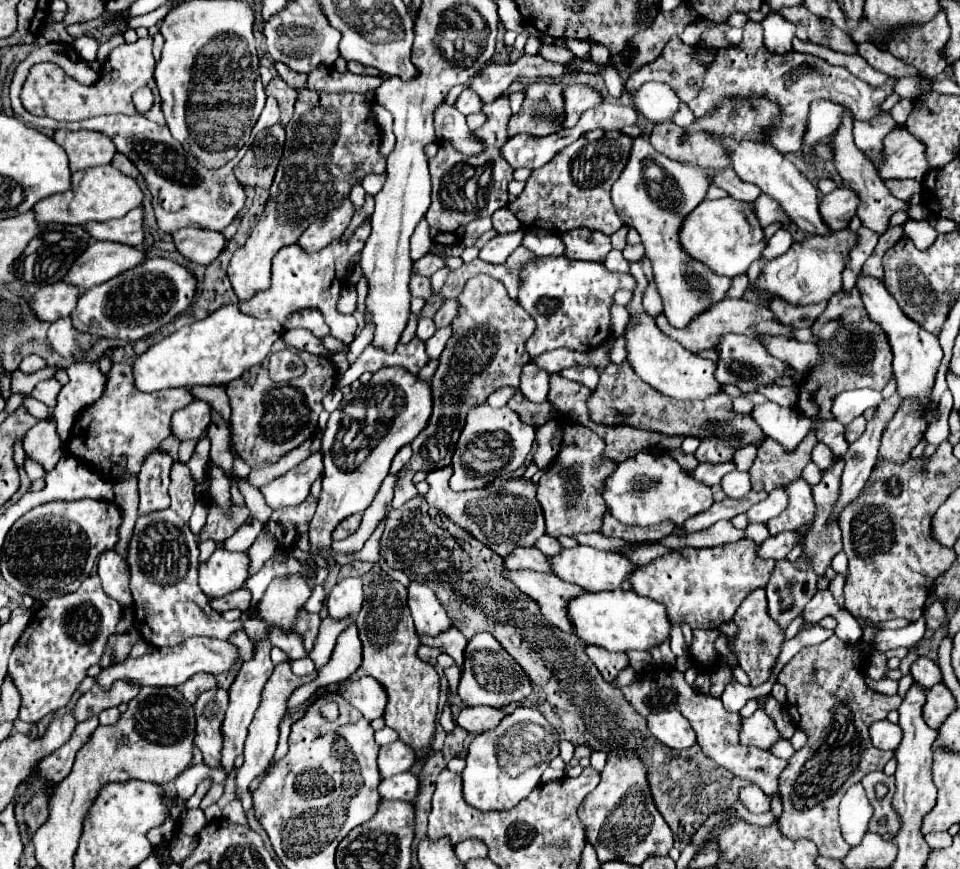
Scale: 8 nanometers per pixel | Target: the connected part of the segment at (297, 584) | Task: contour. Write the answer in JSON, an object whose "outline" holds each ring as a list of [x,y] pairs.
{"outline":[[[308,570],[296,576],[274,578],[258,602],[258,616],[266,622],[274,622],[284,632],[290,632],[290,626],[296,622],[298,610],[304,606],[308,596]]]}

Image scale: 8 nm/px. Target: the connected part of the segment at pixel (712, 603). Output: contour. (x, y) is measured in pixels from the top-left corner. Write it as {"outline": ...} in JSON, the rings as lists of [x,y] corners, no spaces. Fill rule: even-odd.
{"outline":[[[738,540],[712,548],[682,546],[670,550],[658,560],[648,562],[630,576],[632,588],[646,598],[666,606],[672,624],[690,624],[692,628],[718,628],[734,618],[742,600],[756,588],[764,588],[774,570],[774,560],[758,560],[756,542]]]}

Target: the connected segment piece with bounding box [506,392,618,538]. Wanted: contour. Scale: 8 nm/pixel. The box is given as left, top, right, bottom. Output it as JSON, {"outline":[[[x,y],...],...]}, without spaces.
{"outline":[[[516,392],[506,406],[514,410],[524,422],[530,422],[532,426],[542,426],[554,420],[562,436],[560,452],[552,462],[550,470],[542,474],[536,494],[546,518],[546,534],[558,538],[558,536],[576,536],[582,532],[584,534],[600,532],[602,516],[606,510],[606,506],[602,504],[602,480],[606,480],[606,476],[610,476],[610,472],[614,472],[614,468],[618,466],[614,460],[606,460],[606,456],[602,456],[606,442],[590,428],[566,420],[566,416],[562,416],[562,412],[558,412],[558,408],[550,404],[550,400],[542,404],[534,404],[526,400],[522,392]]]}

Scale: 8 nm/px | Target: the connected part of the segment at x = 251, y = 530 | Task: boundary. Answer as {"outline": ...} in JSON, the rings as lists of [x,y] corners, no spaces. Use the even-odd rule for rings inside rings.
{"outline":[[[250,518],[234,532],[234,536],[230,536],[224,542],[224,548],[234,550],[234,552],[248,552],[248,548],[254,544],[260,532],[262,532],[262,522],[256,518]]]}

